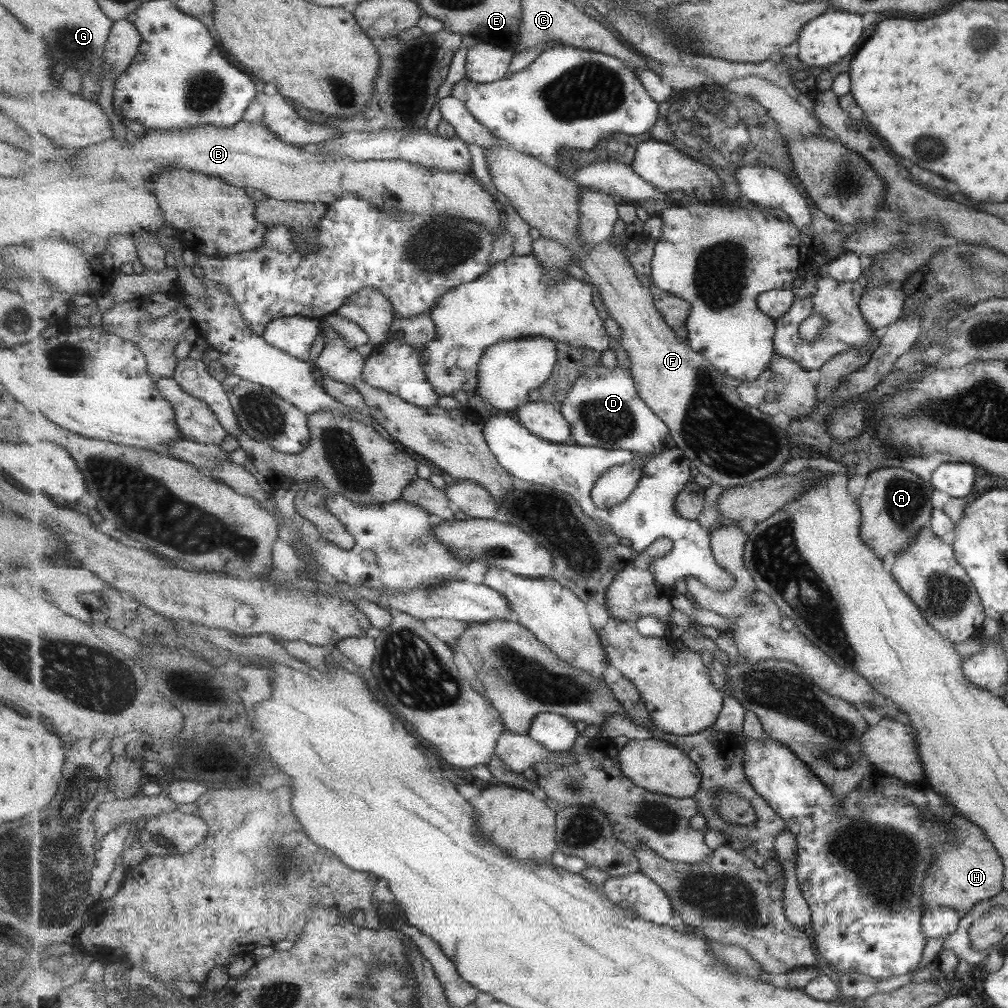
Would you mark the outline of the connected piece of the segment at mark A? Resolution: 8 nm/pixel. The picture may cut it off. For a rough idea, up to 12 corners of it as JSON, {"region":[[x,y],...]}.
{"region":[[901,467],[866,475],[859,538],[883,558],[931,518],[930,481]]}

